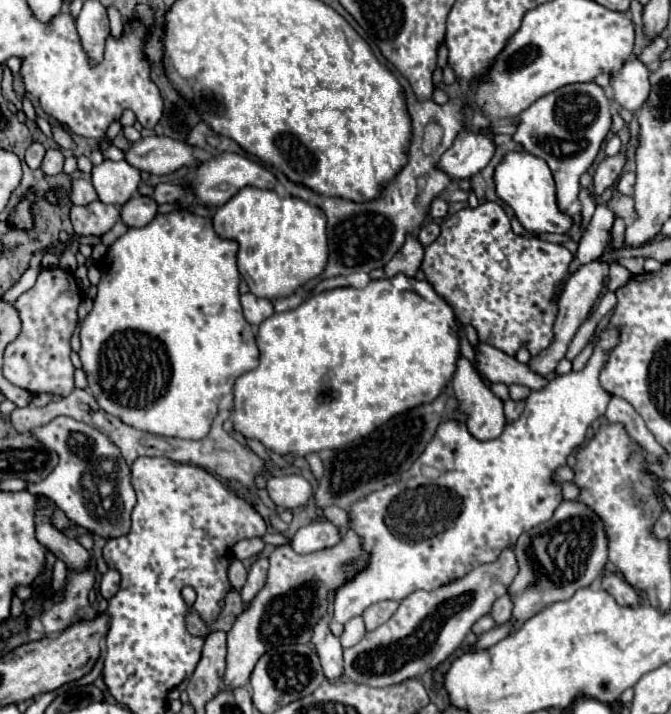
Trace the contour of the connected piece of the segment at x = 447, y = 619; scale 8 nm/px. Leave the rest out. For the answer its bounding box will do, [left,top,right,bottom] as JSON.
[343,549,515,687]

